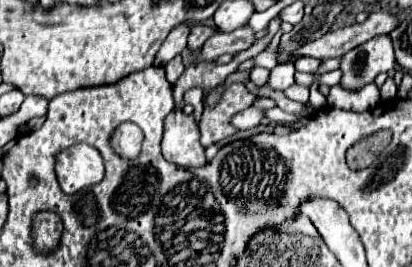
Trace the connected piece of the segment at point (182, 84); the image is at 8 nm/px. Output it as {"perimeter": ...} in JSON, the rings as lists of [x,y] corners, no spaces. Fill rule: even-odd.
{"perimeter":[[[279,17],[273,18],[267,27],[265,37],[258,39],[251,47],[242,51],[240,55],[236,55],[230,63],[226,65],[214,65],[214,63],[200,63],[200,65],[190,65],[186,67],[186,71],[180,75],[180,79],[174,83],[174,97],[176,97],[176,107],[182,107],[182,95],[192,89],[192,87],[200,87],[200,89],[210,89],[210,87],[218,87],[230,73],[234,73],[238,69],[238,65],[246,59],[251,59],[260,53],[270,43],[273,36],[277,33],[281,26]]]}

